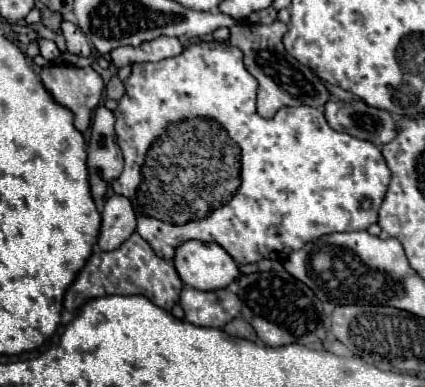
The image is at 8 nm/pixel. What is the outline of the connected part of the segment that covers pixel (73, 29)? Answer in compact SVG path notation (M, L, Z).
M64 19L60 29L62 29L62 35L66 37L68 53L74 53L74 55L80 55L80 57L90 57L92 45L90 45L88 37L84 35L84 31L80 31L80 27L76 23Z

